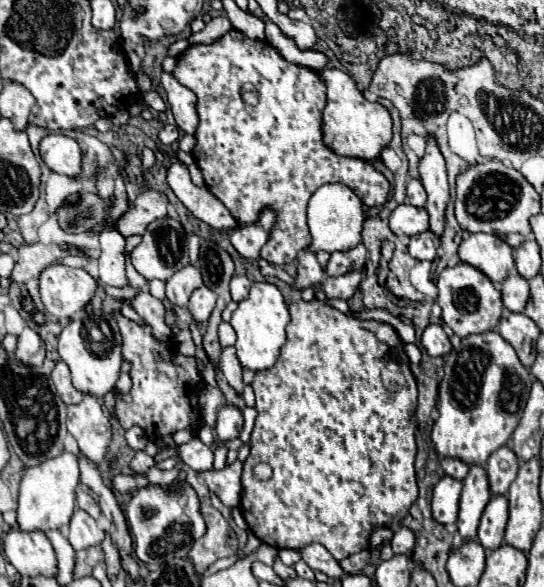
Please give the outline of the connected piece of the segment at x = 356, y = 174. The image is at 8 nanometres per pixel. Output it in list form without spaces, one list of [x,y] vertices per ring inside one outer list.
[[[228,30],[212,44],[192,44],[180,54],[174,68],[180,84],[198,96],[200,124],[196,130],[194,160],[202,170],[206,188],[230,210],[240,224],[254,222],[268,206],[276,210],[278,220],[268,242],[262,248],[262,258],[270,264],[288,264],[304,250],[312,236],[306,224],[306,206],[312,192],[328,182],[350,186],[366,206],[382,206],[388,198],[390,184],[382,172],[360,158],[338,158],[322,142],[322,110],[326,106],[326,84],[314,70],[286,62],[266,40],[250,40],[238,30]]]

